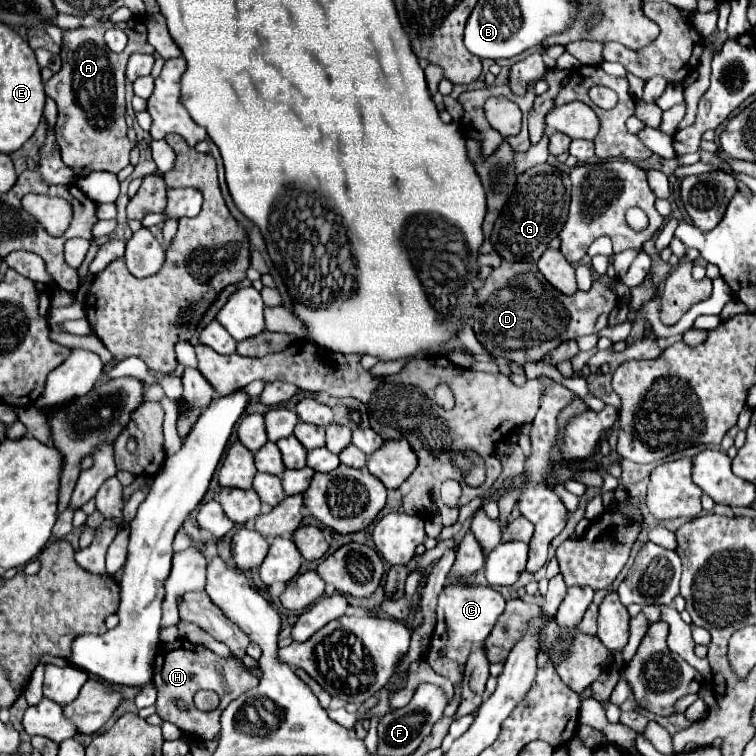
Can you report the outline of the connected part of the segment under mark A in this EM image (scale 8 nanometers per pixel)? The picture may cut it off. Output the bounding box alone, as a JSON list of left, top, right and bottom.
[45,17,155,177]

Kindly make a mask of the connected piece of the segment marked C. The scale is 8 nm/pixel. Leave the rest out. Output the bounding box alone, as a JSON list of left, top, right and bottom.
[423,581,505,685]

